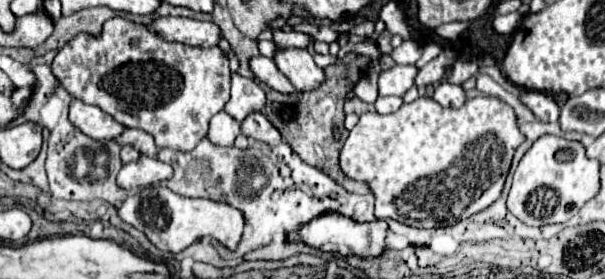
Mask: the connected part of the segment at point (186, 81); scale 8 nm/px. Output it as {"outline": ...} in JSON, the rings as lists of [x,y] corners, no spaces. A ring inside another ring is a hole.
{"outline":[[[124,17],[108,19],[98,37],[88,33],[76,35],[54,57],[52,73],[72,97],[100,107],[130,129],[142,129],[154,135],[158,147],[170,147],[178,151],[192,151],[200,139],[206,137],[212,115],[222,111],[230,99],[230,67],[228,57],[224,51],[220,51],[220,47],[204,49],[166,41],[146,25],[128,21]]]}

